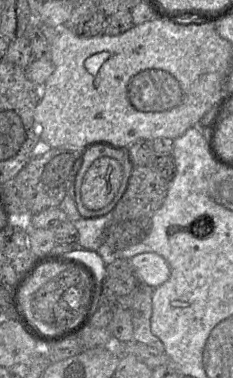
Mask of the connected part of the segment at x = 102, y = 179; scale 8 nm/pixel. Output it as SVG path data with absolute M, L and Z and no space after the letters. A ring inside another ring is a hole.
M111 157L96 159L86 171L81 185L81 200L84 207L95 211L88 218L102 217L118 203L113 200L123 179L123 167ZM98 210L105 211L97 213Z

